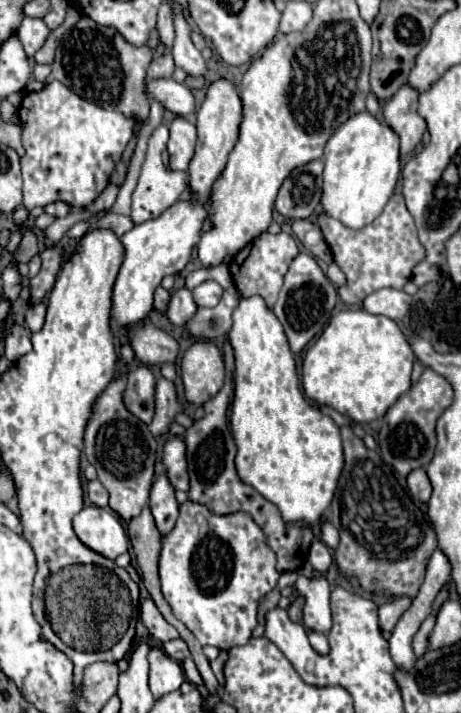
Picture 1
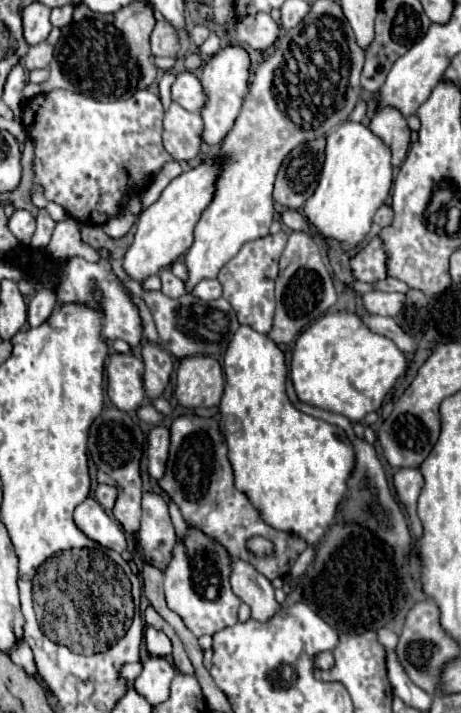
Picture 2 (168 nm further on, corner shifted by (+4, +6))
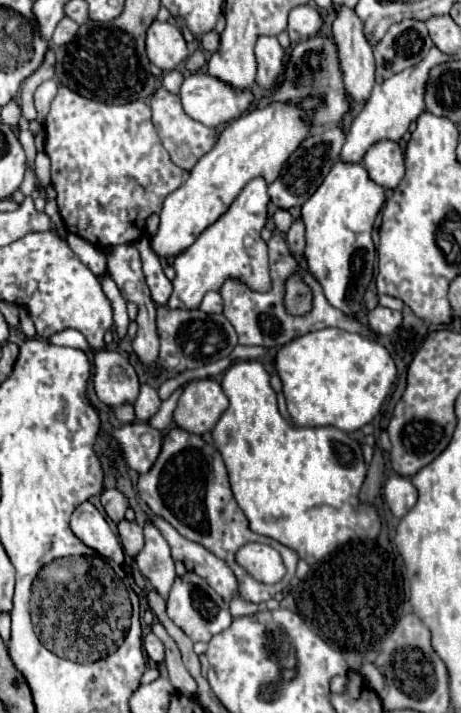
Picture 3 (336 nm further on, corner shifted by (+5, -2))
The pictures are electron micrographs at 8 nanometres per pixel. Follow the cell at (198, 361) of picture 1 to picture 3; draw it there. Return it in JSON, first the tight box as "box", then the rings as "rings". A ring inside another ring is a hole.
{"box":[173,379,229,435],"rings":[[[197,379],[183,387],[173,419],[185,431],[203,435],[215,427],[217,419],[227,407],[229,401],[215,379]]]}

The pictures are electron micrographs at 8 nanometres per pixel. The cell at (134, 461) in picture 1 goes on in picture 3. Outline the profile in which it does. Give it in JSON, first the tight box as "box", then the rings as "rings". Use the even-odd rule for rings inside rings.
{"box":[117,519,143,557],"rings":[[[121,519],[117,523],[117,529],[119,529],[123,549],[131,557],[135,557],[143,549],[143,529],[135,521],[127,521],[127,519]]]}

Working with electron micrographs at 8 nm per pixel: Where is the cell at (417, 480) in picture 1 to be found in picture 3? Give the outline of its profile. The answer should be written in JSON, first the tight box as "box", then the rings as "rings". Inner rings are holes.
{"box":[383,475,417,517],"rings":[[[393,475],[387,479],[387,483],[383,487],[383,497],[385,497],[385,503],[389,505],[391,513],[395,517],[403,517],[415,505],[417,489],[411,483],[411,479],[401,477],[401,475]]]}

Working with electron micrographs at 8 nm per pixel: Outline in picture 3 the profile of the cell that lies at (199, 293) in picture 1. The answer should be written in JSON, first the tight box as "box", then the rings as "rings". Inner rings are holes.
{"box":[201,291,223,313],"rings":[[[209,291],[203,301],[201,301],[201,311],[207,311],[207,313],[221,313],[223,311],[223,299],[217,291]]]}

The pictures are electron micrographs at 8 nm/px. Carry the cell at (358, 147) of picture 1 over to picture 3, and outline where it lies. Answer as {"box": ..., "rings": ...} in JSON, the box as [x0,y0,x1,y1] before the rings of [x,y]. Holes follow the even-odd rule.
{"box":[301,159,385,315],"rings":[[[337,159],[319,189],[301,207],[301,219],[307,229],[307,267],[321,283],[327,301],[333,307],[347,311],[347,315],[355,315],[363,309],[363,293],[373,279],[375,245],[371,231],[383,203],[385,189],[369,179],[363,163]]]}

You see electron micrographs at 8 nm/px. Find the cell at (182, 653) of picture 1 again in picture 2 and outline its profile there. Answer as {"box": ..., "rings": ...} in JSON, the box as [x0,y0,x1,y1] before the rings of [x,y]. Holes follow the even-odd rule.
{"box":[144,627,172,657],"rings":[[[146,627],[144,637],[146,637],[146,645],[148,645],[150,655],[170,657],[170,653],[172,653],[172,643],[170,643],[170,639],[168,639],[162,631],[158,631],[158,629],[154,629],[154,627]]]}

